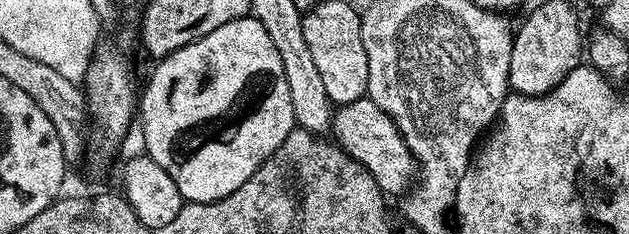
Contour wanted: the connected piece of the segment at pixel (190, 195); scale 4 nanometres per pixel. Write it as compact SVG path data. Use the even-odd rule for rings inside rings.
M255 17L235 19L226 25L218 25L218 29L214 29L214 33L206 33L206 37L196 39L190 45L170 53L164 59L159 60L155 66L152 76L148 79L148 84L144 87L144 92L142 89L138 95L138 123L144 126L143 150L151 159L158 161L158 165L162 165L162 169L166 169L166 173L170 173L170 177L174 177L174 185L178 185L178 193L182 193L182 197L187 202L213 203L234 193L234 189L238 189L238 185L250 181L254 172L275 153L278 145L282 145L282 141L286 141L288 134L297 126L294 105L291 104L290 87L287 85L278 49L274 47L269 33L266 33L266 29Z

